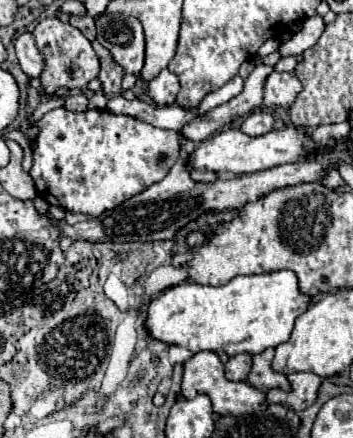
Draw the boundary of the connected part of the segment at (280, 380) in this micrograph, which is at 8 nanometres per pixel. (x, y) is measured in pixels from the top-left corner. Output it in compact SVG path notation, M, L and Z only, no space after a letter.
M268 348L262 354L254 356L252 370L248 374L248 382L258 388L258 390L272 390L272 388L282 388L284 392L290 392L290 382L284 374L274 372L270 368L270 362L274 358L274 350Z

